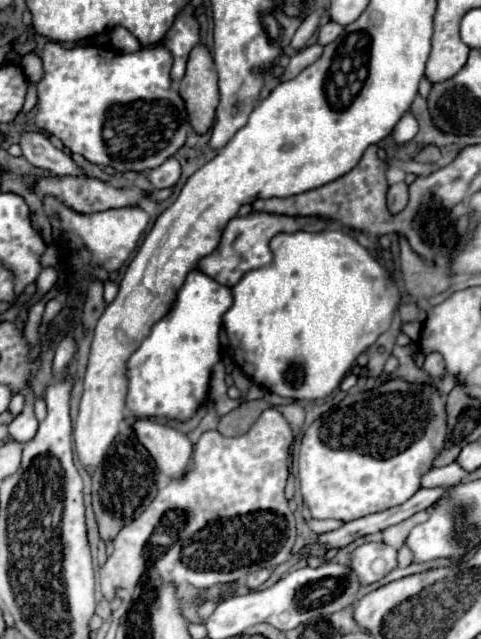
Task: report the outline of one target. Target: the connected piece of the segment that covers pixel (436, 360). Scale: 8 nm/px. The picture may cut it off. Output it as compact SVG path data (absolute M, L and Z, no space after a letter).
M432 352L432 354L428 354L426 358L424 358L424 366L422 366L432 378L440 378L444 372L446 372L446 368L444 368L444 358L438 354L438 352Z

